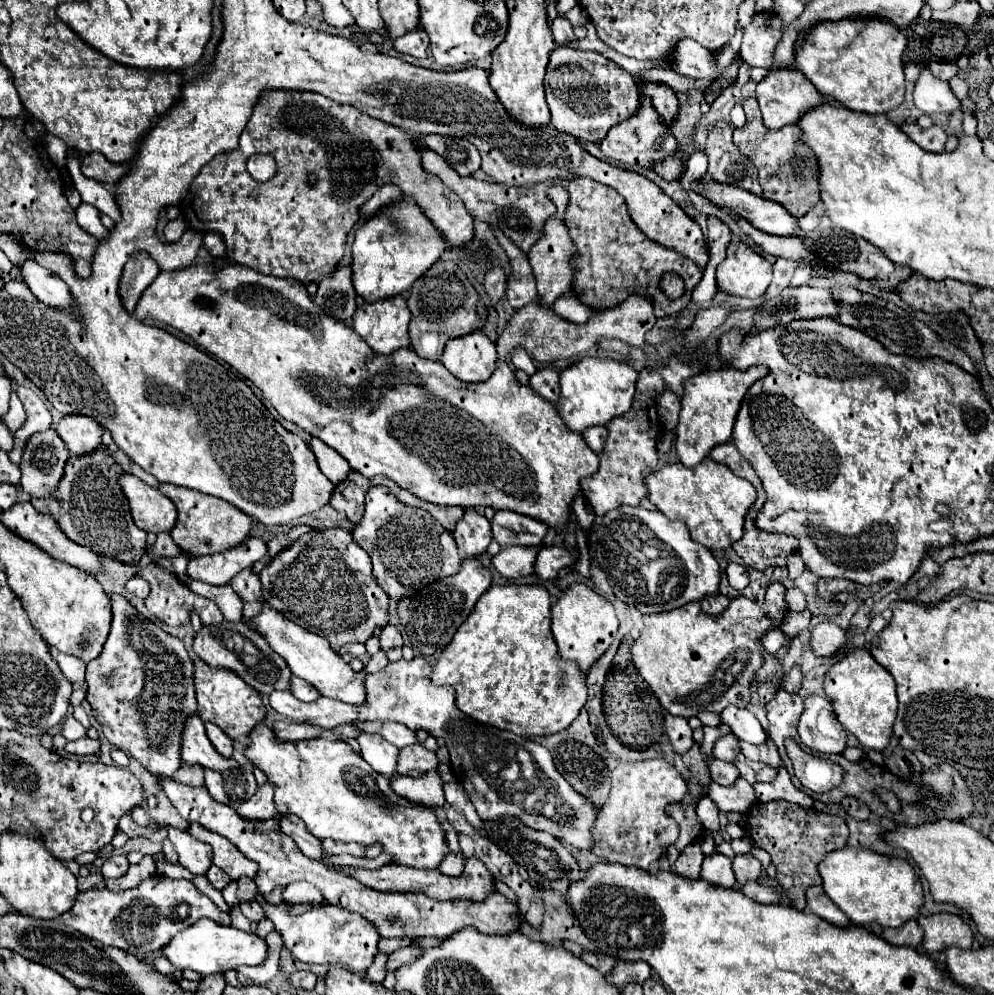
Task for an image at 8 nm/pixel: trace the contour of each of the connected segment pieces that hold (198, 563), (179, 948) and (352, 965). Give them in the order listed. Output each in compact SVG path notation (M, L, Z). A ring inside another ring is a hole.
M248 539L248 545L242 543L224 553L190 559L186 575L210 585L228 585L238 571L254 565L258 559L264 557L264 553L266 543L262 539Z
M200 919L192 927L188 927L188 931L182 931L180 935L176 935L176 939L172 939L172 943L164 947L164 951L160 953L166 955L170 963L178 969L192 969L200 975L210 975L210 973L226 973L242 965L250 965L250 967L260 965L264 963L268 955L266 951L268 951L266 941L258 937L256 933L242 931L230 925L228 927L218 925L212 919Z
M256 897L256 901L262 903L266 917L274 923L276 931L282 933L284 947L290 949L290 953L304 961L304 963L344 963L342 967L348 967L350 971L366 971L376 955L376 947L380 941L380 935L376 927L364 919L358 913L344 911L342 907L336 905L326 905L320 909L312 909L308 913L302 913L298 917L292 917L288 913L290 905L280 903L280 905L270 905L262 897Z

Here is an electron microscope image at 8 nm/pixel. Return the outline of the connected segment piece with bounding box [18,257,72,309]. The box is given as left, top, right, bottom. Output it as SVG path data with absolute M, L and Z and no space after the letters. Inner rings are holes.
M28 257L24 263L20 263L20 273L30 287L30 291L42 299L42 303L52 307L70 309L72 307L72 295L68 295L66 283L54 275L50 269L38 265L32 257Z

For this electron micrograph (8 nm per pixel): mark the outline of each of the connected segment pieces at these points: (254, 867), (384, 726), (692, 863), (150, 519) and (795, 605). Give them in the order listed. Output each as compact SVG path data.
M192 823L188 833L208 845L212 845L214 849L214 865L220 867L224 873L228 873L234 881L240 877L250 877L254 879L256 871L258 871L258 863L250 861L248 857L244 857L236 845L228 843L228 839L224 839L222 835L216 835L204 827L200 827L198 823Z
M372 721L372 723L358 723L358 727L364 733L378 733L378 735L382 735L384 739L388 739L398 749L420 743L418 737L416 737L416 733L412 729L408 729L406 725L402 725L402 723L394 723L394 721Z
M694 843L692 847L686 847L678 861L676 861L676 873L682 875L682 877L692 877L692 879L698 879L700 877L700 865L702 865L702 859L704 859L704 853L700 851L700 845Z
M132 473L120 475L120 487L128 499L130 513L132 513L136 527L144 531L152 531L152 533L172 531L178 519L178 511L166 495L146 485Z
M798 587L788 589L788 591L786 591L786 605L788 605L788 609L796 609L796 611L806 609L806 599L804 599L804 593L802 593Z

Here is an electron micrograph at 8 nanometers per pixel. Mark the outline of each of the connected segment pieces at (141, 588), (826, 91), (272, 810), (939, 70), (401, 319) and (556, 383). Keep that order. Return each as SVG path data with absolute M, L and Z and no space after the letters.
M132 577L126 587L128 587L130 593L134 593L134 595L138 595L138 597L142 597L142 599L146 599L148 593L150 593L150 585L148 585L148 581L144 581L142 577Z
M844 19L816 25L798 43L798 69L822 93L852 111L888 113L904 101L902 53L906 37L888 21Z
M264 783L248 801L244 801L236 813L242 819L248 821L262 821L262 819L272 819L272 815L276 815L276 807L274 807L274 799L272 799L272 785Z
M930 63L928 65L932 69L932 73L938 77L938 79L944 79L944 81L950 81L956 73L958 73L958 65L956 63Z
M402 295L376 303L362 303L352 319L354 319L352 329L378 355L390 355L400 347L410 347L408 343L410 311Z
M544 367L538 369L532 377L530 377L530 387L542 395L544 399L548 399L550 403L558 403L560 397L560 375L556 373L556 369L552 367Z

